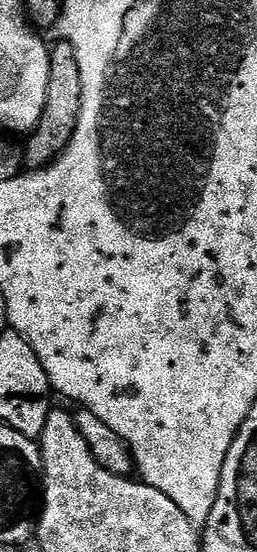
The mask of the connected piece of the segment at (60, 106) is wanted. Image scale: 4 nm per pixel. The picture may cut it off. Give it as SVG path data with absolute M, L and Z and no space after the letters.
M64 39L58 40L59 43L55 44L49 50L49 82L47 83L47 103L43 103L43 115L39 119L39 123L33 128L33 132L28 134L26 145L23 145L23 165L26 170L32 171L35 169L44 169L45 166L50 165L56 157L61 155L61 152L69 145L71 139L75 135L75 127L81 118L81 108L83 107L83 79L79 75L79 59L75 59L75 47L71 47L71 43Z

